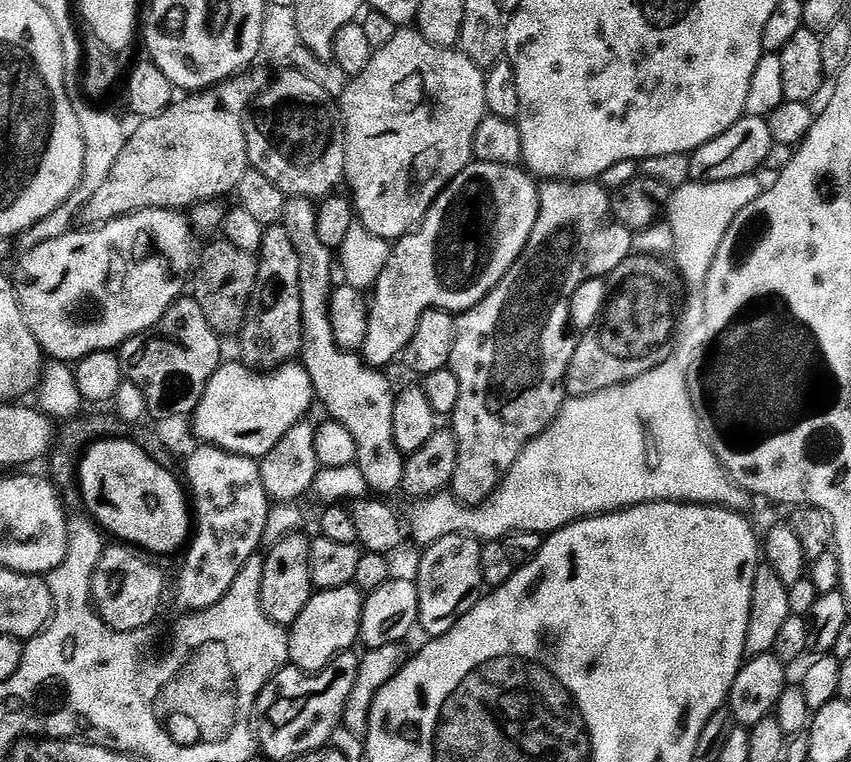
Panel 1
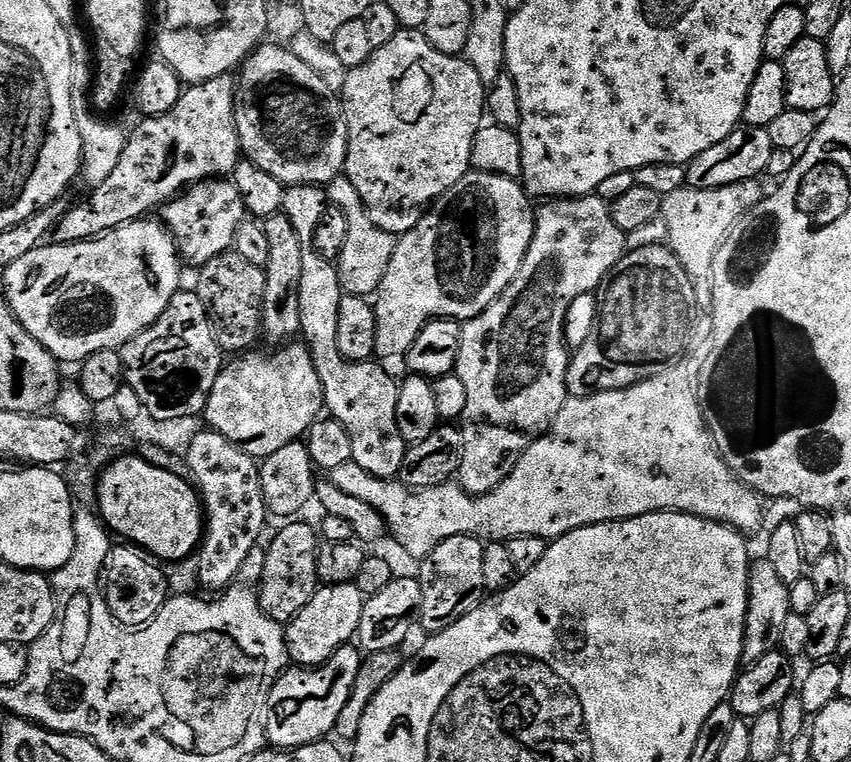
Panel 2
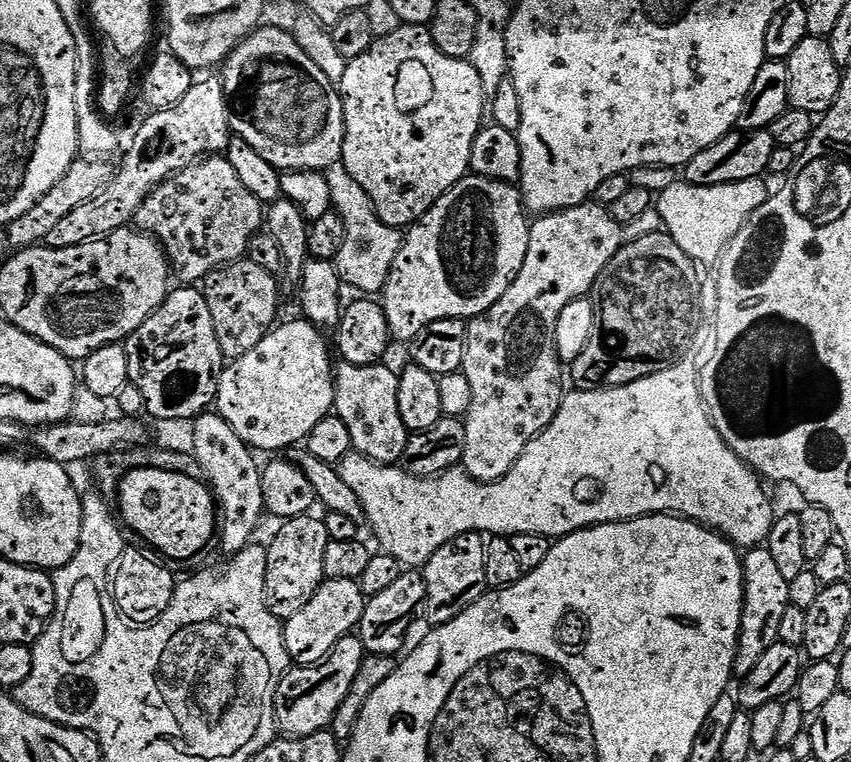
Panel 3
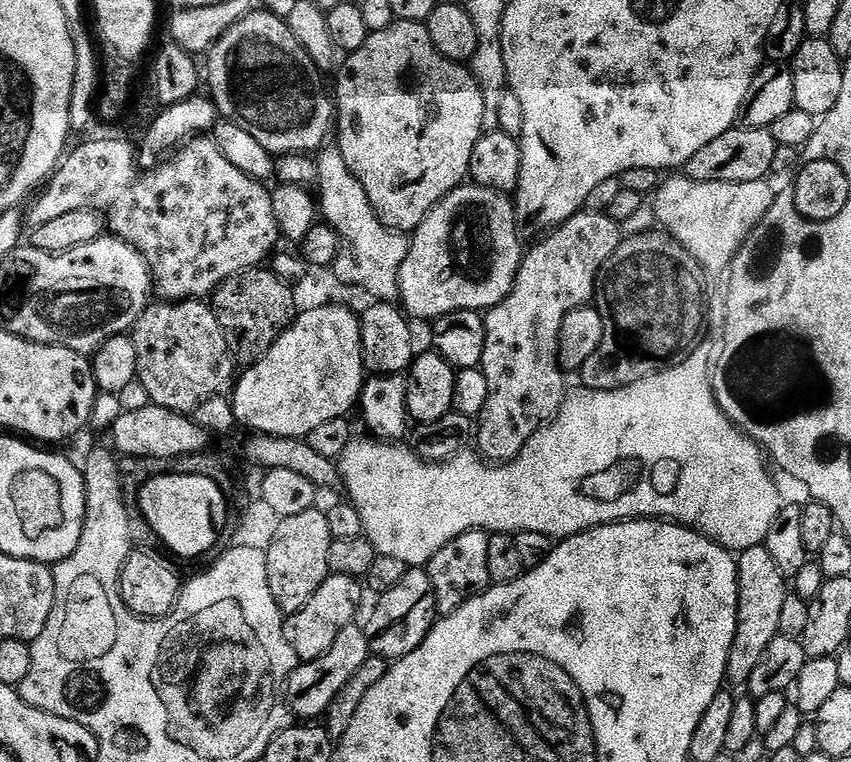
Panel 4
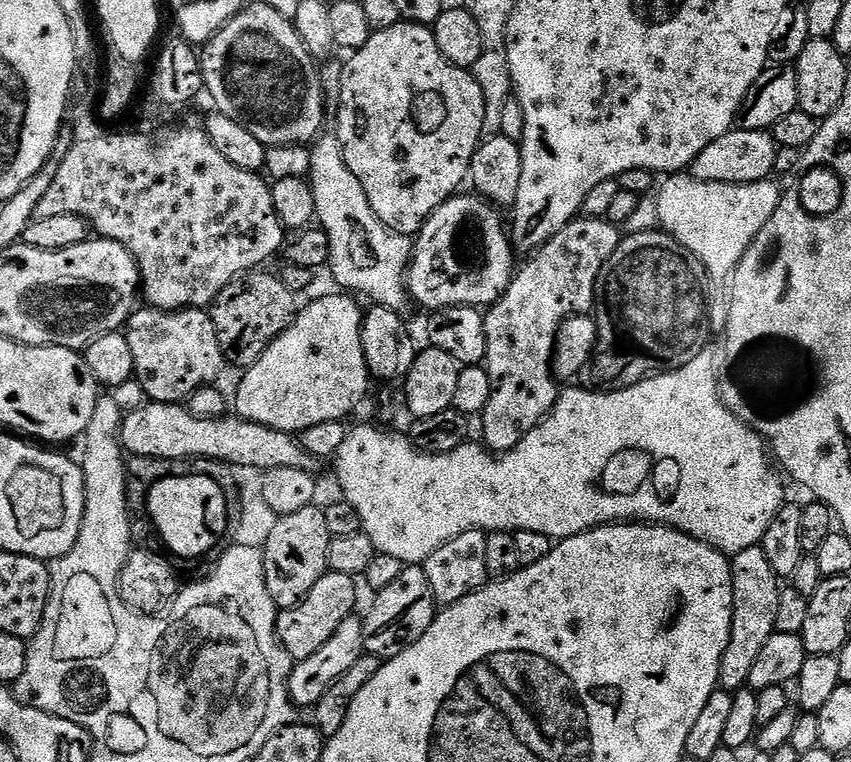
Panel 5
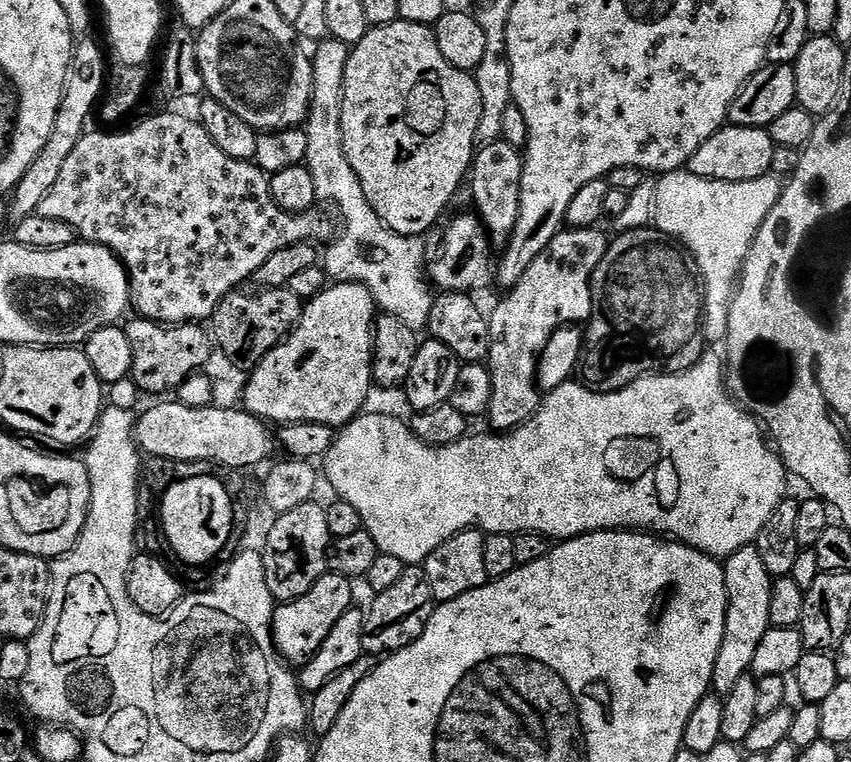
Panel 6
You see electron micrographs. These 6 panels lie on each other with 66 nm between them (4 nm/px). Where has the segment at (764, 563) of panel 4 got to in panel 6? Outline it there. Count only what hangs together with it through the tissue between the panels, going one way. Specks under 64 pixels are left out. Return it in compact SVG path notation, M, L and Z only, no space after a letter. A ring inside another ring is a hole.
M748 545L730 554L723 561L724 581L728 595L726 630L722 634L722 650L714 662L713 681L731 682L749 673L755 651L764 634L770 629L770 601L774 578L764 566L757 545Z

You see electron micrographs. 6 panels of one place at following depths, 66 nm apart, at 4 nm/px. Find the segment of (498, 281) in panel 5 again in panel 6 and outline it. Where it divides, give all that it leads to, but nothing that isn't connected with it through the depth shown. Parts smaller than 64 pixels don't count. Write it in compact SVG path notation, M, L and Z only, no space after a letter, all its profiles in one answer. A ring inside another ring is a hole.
M456 216L449 222L448 229L440 240L440 249L433 256L431 253L426 264L426 275L437 289L440 287L441 293L477 294L476 292L482 291L483 288L493 287L498 264L494 256L492 260L492 251L494 245L479 216Z

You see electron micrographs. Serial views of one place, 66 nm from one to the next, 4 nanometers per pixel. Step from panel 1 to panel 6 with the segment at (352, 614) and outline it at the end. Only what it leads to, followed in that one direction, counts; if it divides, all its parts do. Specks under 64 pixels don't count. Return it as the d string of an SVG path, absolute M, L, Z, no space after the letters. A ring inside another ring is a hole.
M325 572L302 598L281 603L272 613L272 641L280 653L281 660L292 666L303 666L311 662L314 654L326 642L330 630L334 630L334 622L342 618L348 609L353 607L353 581L346 576L339 576L337 572Z

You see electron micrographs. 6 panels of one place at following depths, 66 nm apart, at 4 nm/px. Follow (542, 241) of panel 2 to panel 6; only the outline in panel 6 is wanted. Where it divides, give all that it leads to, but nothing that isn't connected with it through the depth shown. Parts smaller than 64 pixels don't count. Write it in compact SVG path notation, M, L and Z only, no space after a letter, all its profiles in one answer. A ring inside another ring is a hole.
M599 227L594 228L568 228L558 233L530 262L526 274L515 286L507 289L504 301L490 312L488 329L490 330L490 350L486 367L492 379L492 397L490 406L486 413L486 420L493 424L495 431L500 434L507 434L520 424L525 424L527 420L540 408L542 399L542 389L536 383L536 371L540 355L546 350L546 342L559 328L583 325L592 317L592 275L602 262L610 243L610 236L600 232Z

